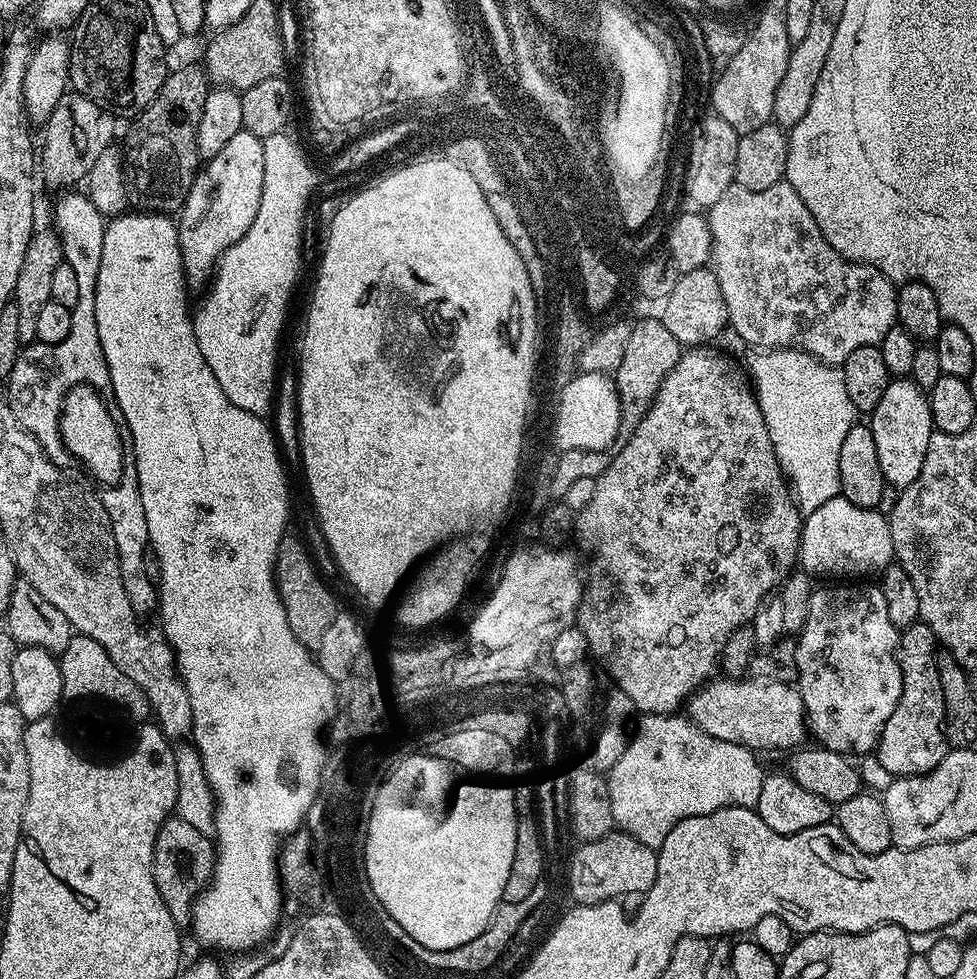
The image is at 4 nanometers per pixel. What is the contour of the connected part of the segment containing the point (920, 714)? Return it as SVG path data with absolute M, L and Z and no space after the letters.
M919 622L903 629L898 655L904 687L902 698L882 730L874 755L893 778L921 776L934 770L950 750L944 739L944 703L942 682L938 682L938 645L934 630Z

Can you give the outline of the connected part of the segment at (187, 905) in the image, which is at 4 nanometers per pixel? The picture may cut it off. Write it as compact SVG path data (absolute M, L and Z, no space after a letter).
M169 815L168 819L160 822L158 834L152 838L152 884L158 886L160 903L168 915L178 922L184 922L192 915L192 903L200 895L205 884L212 879L214 863L214 844L205 833L194 830L190 822L182 822L178 815Z

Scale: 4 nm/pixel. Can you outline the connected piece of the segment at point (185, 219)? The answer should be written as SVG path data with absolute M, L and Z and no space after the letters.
M243 131L234 134L229 144L197 171L190 194L178 213L180 253L189 285L207 285L223 252L250 230L250 222L254 222L262 202L265 170L263 139Z

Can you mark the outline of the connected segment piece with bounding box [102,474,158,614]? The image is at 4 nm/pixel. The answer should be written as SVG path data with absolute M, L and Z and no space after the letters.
M125 474L119 482L105 487L102 492L102 499L106 510L110 514L114 542L120 559L120 573L124 589L132 608L138 614L144 614L157 607L158 588L150 578L146 578L144 569L144 558L149 551L148 531L146 530L146 510L142 510L142 498L138 490L138 478L134 474Z

